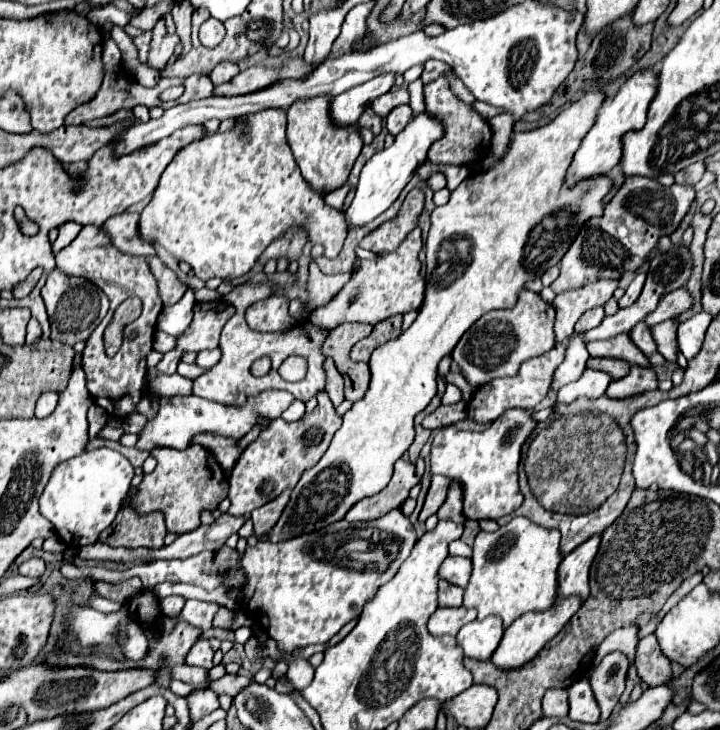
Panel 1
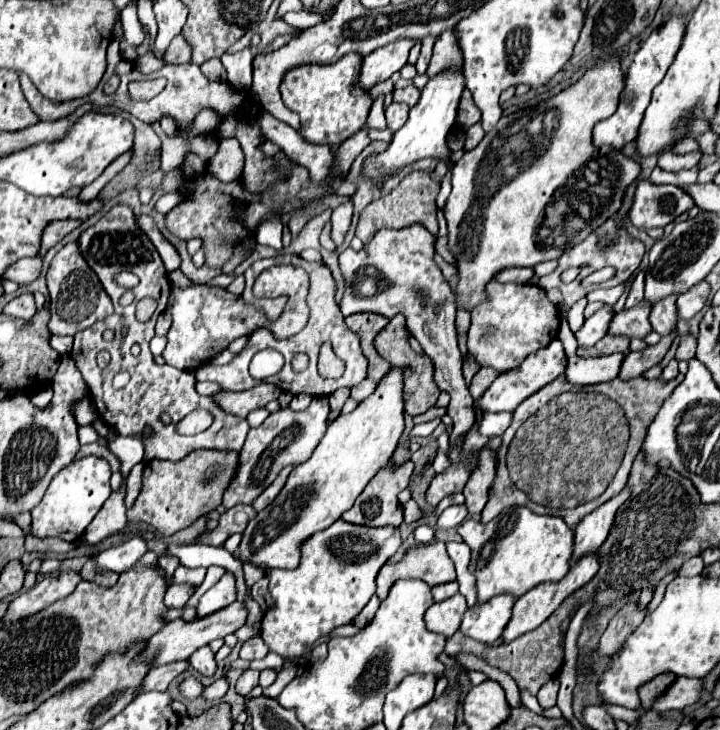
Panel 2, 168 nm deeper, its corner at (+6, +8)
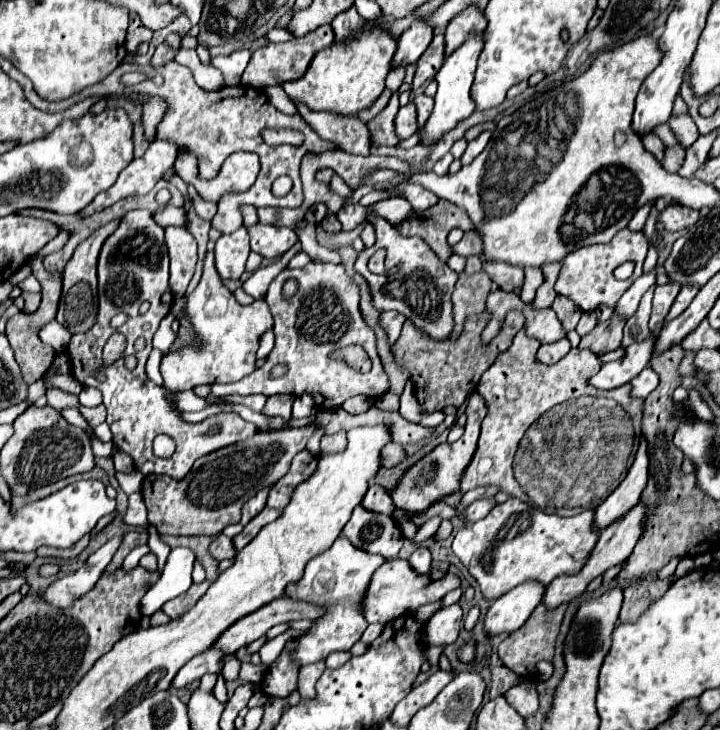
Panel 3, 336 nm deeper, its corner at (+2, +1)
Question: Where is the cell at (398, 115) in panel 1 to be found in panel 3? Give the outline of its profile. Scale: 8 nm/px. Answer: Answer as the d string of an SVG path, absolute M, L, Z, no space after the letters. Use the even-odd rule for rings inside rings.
M412 103L404 105L398 109L398 115L394 119L396 125L396 135L400 139L408 139L410 135L414 135L418 131L418 123L416 123L416 107Z

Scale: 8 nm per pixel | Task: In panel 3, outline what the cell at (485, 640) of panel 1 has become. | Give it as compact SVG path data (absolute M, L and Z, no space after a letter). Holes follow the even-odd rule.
M528 581L514 587L490 605L484 617L484 633L488 637L496 637L502 633L516 631L542 601L542 595L544 585L536 581Z

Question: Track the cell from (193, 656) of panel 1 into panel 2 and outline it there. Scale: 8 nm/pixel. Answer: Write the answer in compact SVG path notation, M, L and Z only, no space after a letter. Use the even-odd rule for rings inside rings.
M208 646L196 650L192 656L190 656L190 666L196 668L202 676L214 676L216 674L216 660L214 660L214 654Z

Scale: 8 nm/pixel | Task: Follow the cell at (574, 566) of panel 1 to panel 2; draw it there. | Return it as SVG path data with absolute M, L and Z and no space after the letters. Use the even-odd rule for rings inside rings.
M626 486L620 494L616 494L614 498L610 498L608 502L604 502L602 506L598 506L594 512L590 512L588 516L584 516L578 522L576 540L574 540L574 560L578 556L592 552L594 548L600 548L600 544L604 544L604 540L612 528L612 520L618 512L620 504L624 504L624 500L628 500L628 496L630 496L630 486Z

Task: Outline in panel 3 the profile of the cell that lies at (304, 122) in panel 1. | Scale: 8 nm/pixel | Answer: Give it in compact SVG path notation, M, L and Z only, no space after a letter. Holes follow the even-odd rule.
M380 29L358 31L348 39L348 43L332 45L332 47L318 51L312 57L306 73L296 81L286 81L282 87L288 97L304 103L310 111L328 111L328 113L336 113L336 115L358 115L362 109L368 109L384 91L384 79L390 71L388 63L392 61L394 49L396 49L396 39L392 35L388 35L386 31L380 31Z

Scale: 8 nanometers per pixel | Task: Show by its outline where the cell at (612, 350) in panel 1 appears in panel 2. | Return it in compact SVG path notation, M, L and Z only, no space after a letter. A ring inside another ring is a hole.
M638 304L632 310L618 312L610 324L608 334L624 334L628 338L644 338L652 330L650 320L648 320L650 310L652 310L652 304Z

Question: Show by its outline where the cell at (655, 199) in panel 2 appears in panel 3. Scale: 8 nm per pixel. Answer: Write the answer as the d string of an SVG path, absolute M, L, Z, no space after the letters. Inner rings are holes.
M666 205L666 209L658 215L658 221L666 231L684 231L698 221L698 211L684 205Z

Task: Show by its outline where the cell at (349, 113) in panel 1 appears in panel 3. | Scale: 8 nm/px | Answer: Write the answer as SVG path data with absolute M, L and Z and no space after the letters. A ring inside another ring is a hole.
M412 23L412 27L398 37L398 47L396 47L396 53L390 63L392 69L418 61L420 55L430 45L432 35L434 35L434 31L426 23Z

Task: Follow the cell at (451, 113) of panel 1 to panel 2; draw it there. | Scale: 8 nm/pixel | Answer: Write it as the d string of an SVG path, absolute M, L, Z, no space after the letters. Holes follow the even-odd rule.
M452 28L448 32L442 32L436 38L434 44L434 56L432 62L428 66L428 76L436 76L438 72L454 66L458 68L462 64L462 56L460 56L460 48L456 48L456 32L452 32Z

